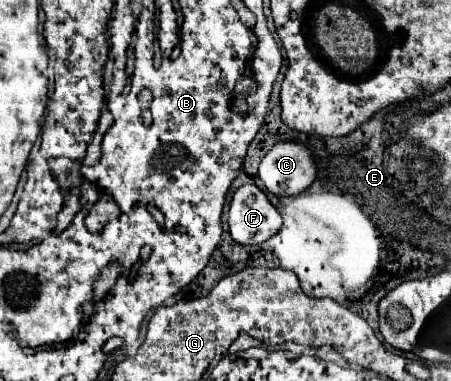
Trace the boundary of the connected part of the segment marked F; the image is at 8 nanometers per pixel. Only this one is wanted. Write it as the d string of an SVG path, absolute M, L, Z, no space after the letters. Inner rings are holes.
M243 184L231 200L229 230L239 244L261 244L281 228L281 214L255 184Z

